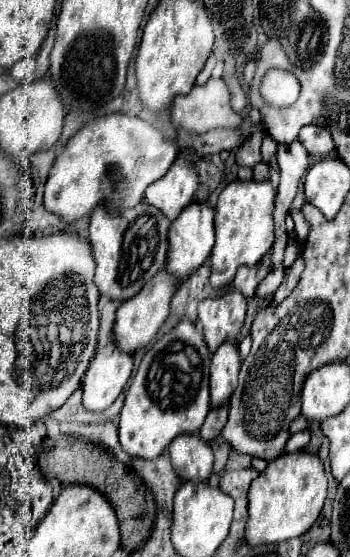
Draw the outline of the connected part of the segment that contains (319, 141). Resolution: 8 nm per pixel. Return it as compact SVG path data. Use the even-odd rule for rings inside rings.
M304 125L300 129L298 141L306 147L306 151L310 155L316 155L316 157L320 157L320 155L324 157L334 149L332 135L328 133L328 129L324 129L320 125Z

